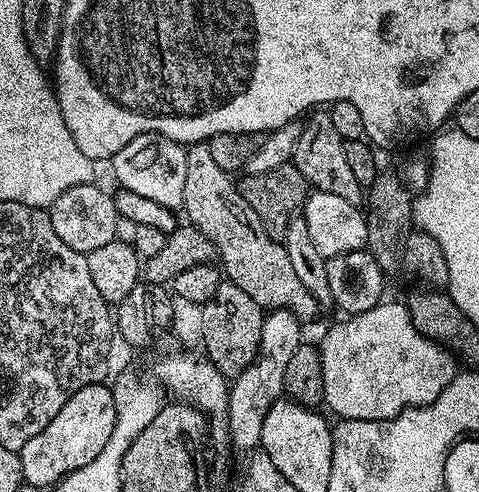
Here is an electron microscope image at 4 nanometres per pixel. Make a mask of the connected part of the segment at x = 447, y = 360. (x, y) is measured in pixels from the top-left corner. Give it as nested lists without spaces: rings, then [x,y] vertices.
[[[384,300],[382,303],[374,305],[369,311],[350,314],[350,316],[343,320],[347,321],[337,322],[336,325],[324,335],[323,342],[318,342],[317,345],[319,354],[321,355],[321,373],[325,379],[323,405],[326,406],[326,408],[331,408],[332,411],[336,413],[336,418],[344,421],[380,421],[381,419],[396,417],[403,409],[420,409],[422,405],[433,404],[441,395],[441,391],[445,391],[445,387],[449,387],[449,383],[454,379],[457,366],[455,366],[456,358],[453,356],[451,350],[446,347],[440,347],[436,342],[428,341],[425,335],[421,335],[421,331],[417,331],[417,327],[413,327],[409,311],[402,300]]]

